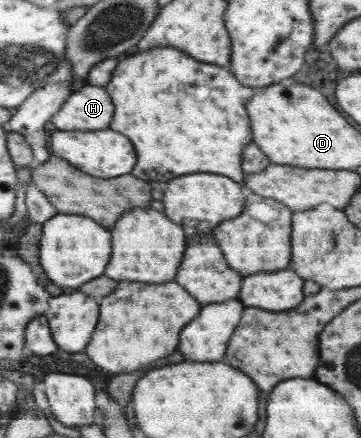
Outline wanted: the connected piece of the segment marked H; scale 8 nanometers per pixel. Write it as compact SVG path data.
M87 84L65 103L52 122L61 131L109 129L116 115L114 97L107 87Z

